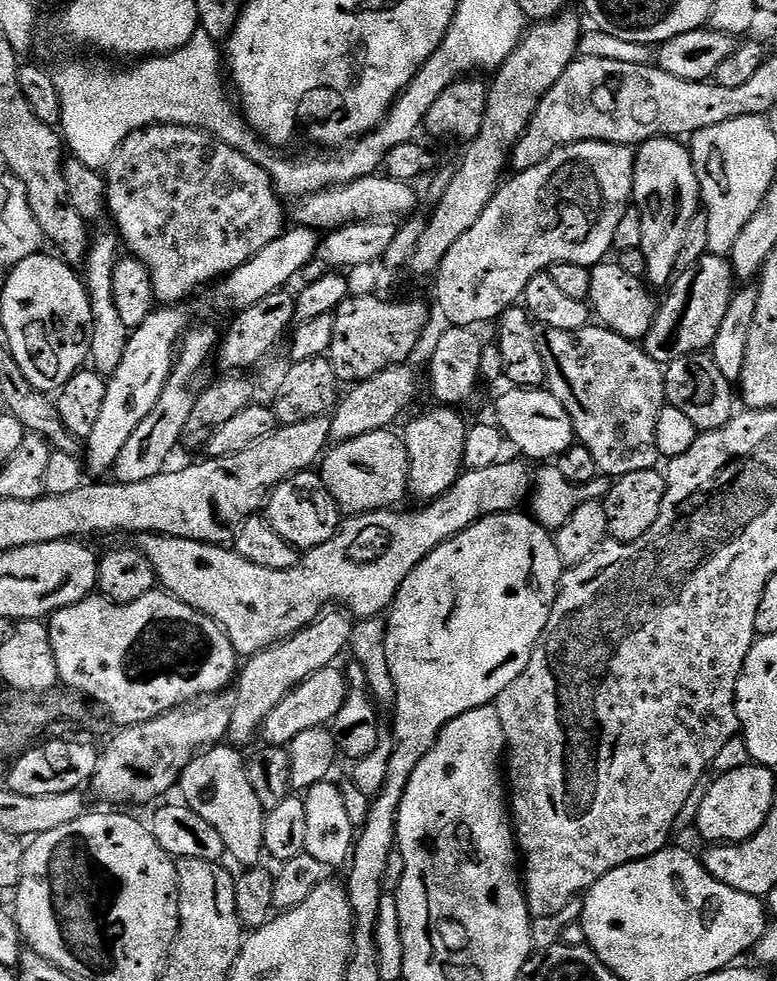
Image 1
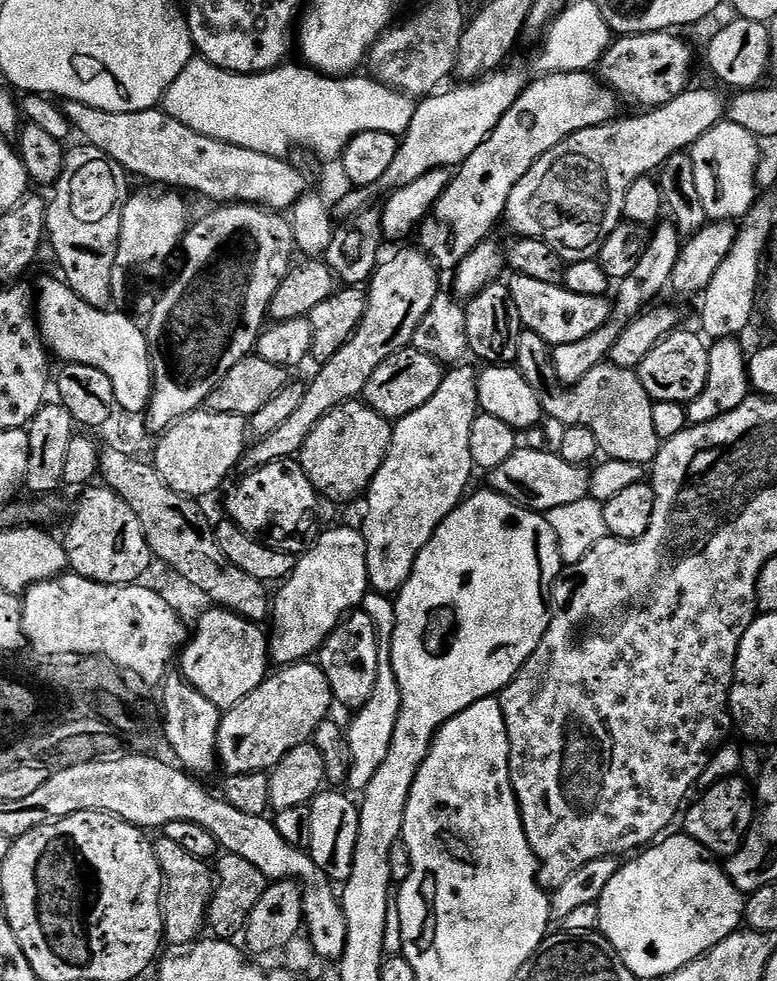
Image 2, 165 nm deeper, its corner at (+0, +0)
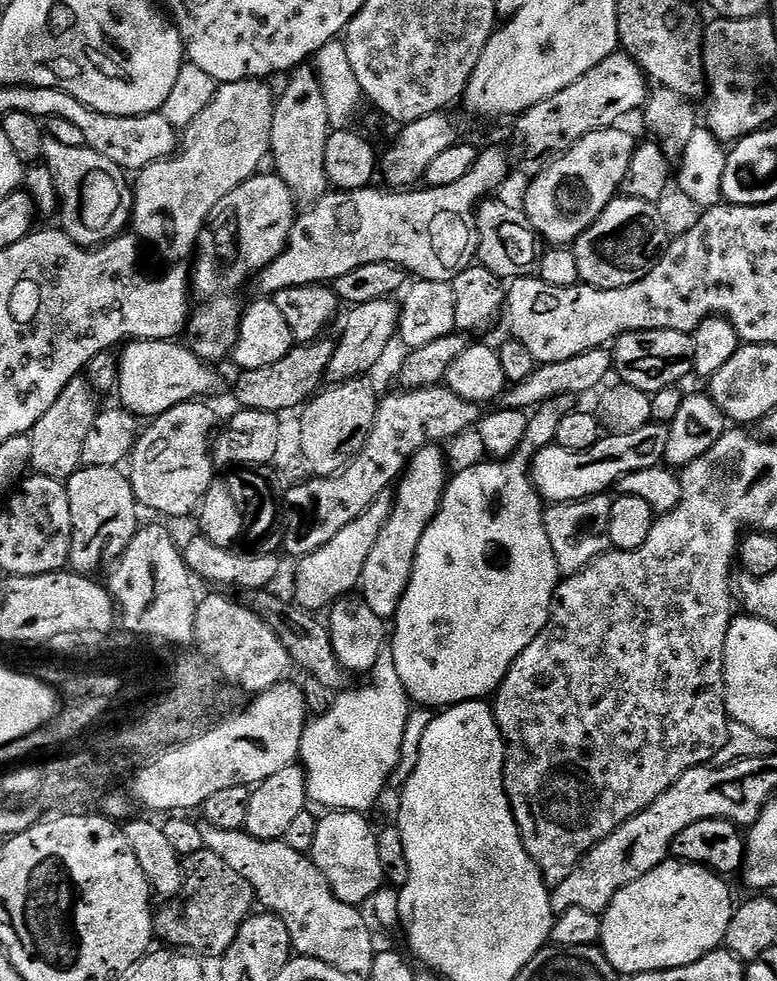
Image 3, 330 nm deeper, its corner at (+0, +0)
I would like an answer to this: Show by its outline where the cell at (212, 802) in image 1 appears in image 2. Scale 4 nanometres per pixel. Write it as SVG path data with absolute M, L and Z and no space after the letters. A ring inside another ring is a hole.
M179 671L167 673L161 683L162 706L164 708L164 734L174 752L177 763L189 775L204 777L218 768L216 754L217 732L220 729L221 709L208 698L194 690L191 683Z

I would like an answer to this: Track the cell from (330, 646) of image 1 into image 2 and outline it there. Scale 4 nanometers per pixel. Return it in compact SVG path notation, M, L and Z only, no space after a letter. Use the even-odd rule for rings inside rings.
M359 527L328 528L319 533L310 547L297 559L294 570L270 600L270 625L272 632L267 633L268 654L276 666L299 664L315 657L326 638L332 633L349 612L363 605L364 597L370 591L368 567L366 566L366 542Z

